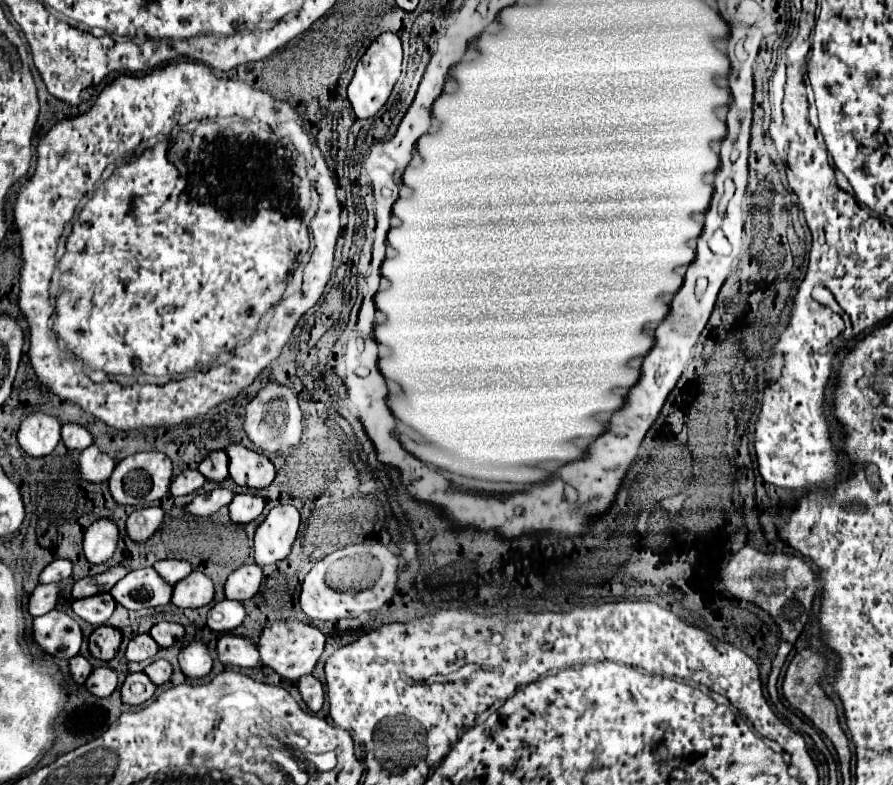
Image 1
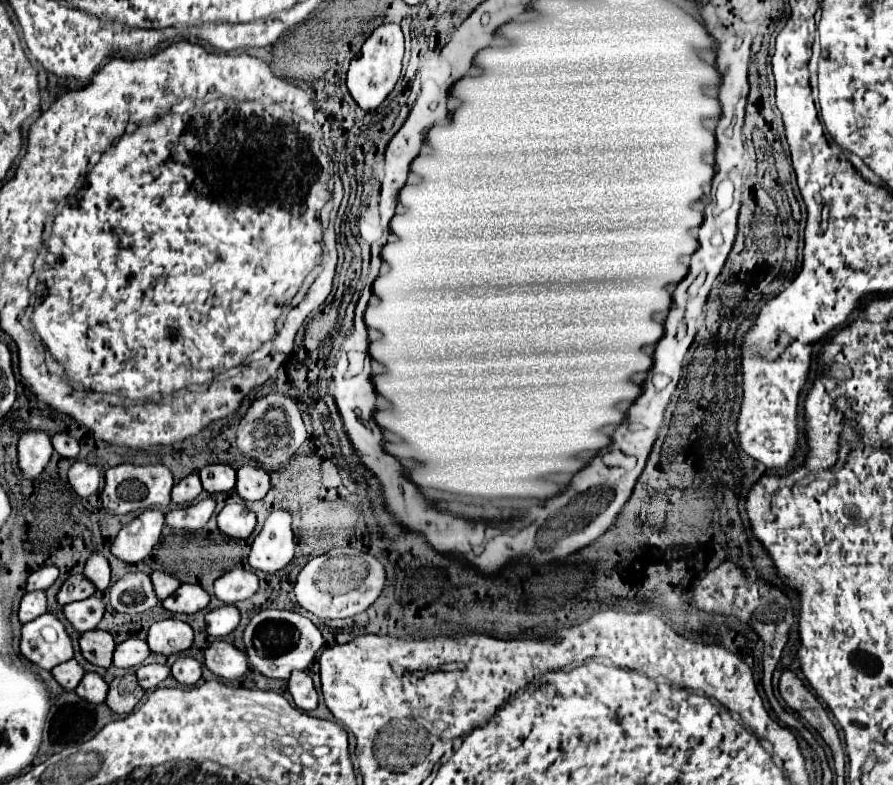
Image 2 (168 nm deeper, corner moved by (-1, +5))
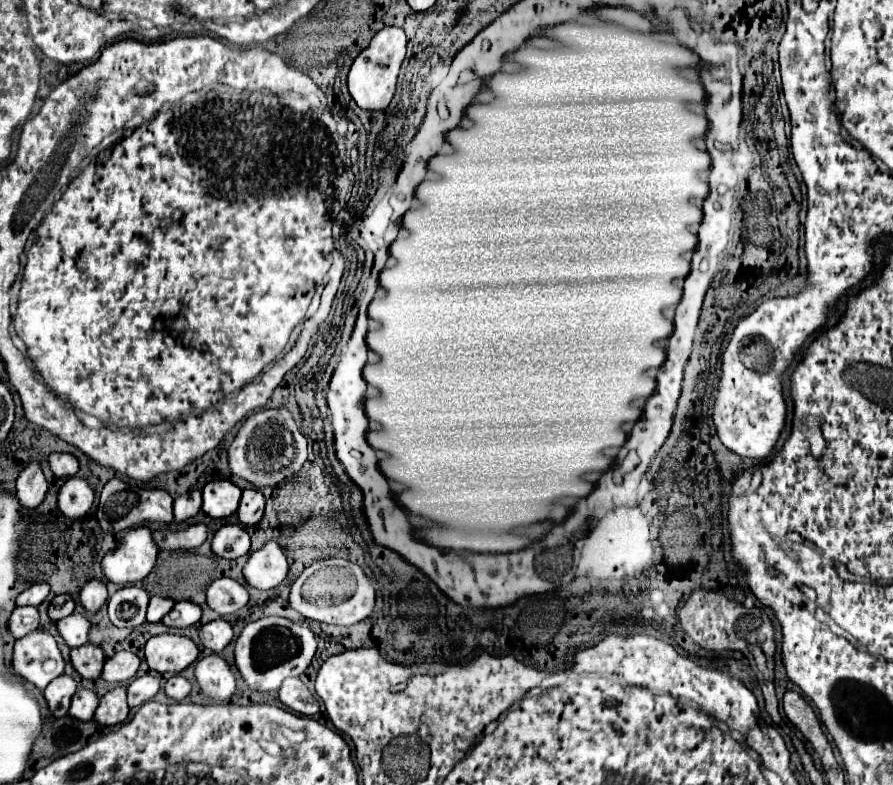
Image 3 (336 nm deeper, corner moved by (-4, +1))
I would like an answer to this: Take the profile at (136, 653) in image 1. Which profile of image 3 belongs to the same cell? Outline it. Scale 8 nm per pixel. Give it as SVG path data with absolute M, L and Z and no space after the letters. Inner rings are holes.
M118 651L114 657L110 657L110 659L104 663L102 679L114 681L114 683L130 681L130 679L136 675L138 667L140 667L140 657L138 657L136 653Z

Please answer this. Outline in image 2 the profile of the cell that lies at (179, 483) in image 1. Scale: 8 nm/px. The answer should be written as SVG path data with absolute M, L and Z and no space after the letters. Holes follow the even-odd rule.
M189 475L173 487L171 499L177 505L189 505L191 501L195 501L201 495L201 491L203 491L203 487L201 487L201 481L199 481L199 475Z

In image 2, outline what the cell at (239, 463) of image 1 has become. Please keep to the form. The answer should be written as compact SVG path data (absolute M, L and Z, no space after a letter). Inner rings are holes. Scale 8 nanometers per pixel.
M241 465L237 469L237 485L235 491L243 501L259 501L267 495L271 489L269 483L269 473L263 471L261 467L253 465Z

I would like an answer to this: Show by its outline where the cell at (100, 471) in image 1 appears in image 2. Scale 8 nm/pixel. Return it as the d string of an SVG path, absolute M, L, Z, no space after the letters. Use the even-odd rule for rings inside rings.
M75 461L67 473L69 485L71 489L79 495L79 497L89 497L93 493L99 491L99 483L101 483L101 471L87 463L87 461Z

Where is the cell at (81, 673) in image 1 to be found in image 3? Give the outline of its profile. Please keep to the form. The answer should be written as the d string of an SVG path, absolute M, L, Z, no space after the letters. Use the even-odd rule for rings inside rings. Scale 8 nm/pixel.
M60 675L56 677L46 689L44 689L44 697L48 701L48 707L50 711L56 715L56 717L62 717L68 713L70 709L70 699L72 695L76 693L76 687L78 683L70 677L70 675Z

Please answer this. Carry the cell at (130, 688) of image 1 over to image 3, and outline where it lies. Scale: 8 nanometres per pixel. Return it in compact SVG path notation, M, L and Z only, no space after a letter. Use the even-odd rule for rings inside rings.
M116 687L100 699L94 719L100 725L118 725L128 719L128 711L130 707L126 701L126 687Z

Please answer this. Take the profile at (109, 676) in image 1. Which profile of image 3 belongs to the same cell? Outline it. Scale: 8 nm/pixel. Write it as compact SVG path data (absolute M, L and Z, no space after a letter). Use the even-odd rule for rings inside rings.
M80 687L80 689L76 691L76 695L72 697L70 715L76 717L76 719L88 721L88 719L94 717L94 711L96 711L96 707L98 707L98 701L100 701L100 699L98 699L98 695L96 695L94 691Z

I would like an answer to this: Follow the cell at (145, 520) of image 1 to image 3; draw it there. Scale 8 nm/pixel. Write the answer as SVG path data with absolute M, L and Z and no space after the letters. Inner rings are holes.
M148 527L130 529L118 547L104 555L102 569L108 581L116 585L126 585L142 581L154 567L158 555L158 545Z

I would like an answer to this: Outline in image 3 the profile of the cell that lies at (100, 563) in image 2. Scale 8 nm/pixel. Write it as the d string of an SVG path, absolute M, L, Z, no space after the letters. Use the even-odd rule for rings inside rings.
M90 579L84 583L84 587L80 589L80 601L88 611L98 611L108 599L108 591L106 591L106 581L100 579Z

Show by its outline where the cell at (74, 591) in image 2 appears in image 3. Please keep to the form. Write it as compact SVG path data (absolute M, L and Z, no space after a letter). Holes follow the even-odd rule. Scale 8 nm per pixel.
M70 593L56 595L48 607L48 615L52 621L60 621L62 617L68 617L74 611L74 607L76 607L76 603L74 603Z

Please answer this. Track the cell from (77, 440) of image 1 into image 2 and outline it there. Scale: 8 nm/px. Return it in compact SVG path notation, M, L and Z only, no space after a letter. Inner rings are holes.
M59 433L59 435L53 435L51 437L51 443L53 443L53 449L65 457L65 459L75 459L77 453L79 453L79 443L67 435L67 433Z

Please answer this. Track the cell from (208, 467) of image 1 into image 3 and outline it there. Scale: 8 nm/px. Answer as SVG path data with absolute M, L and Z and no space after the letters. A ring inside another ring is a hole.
M214 479L202 489L202 511L210 517L228 517L238 509L242 489L228 479Z

